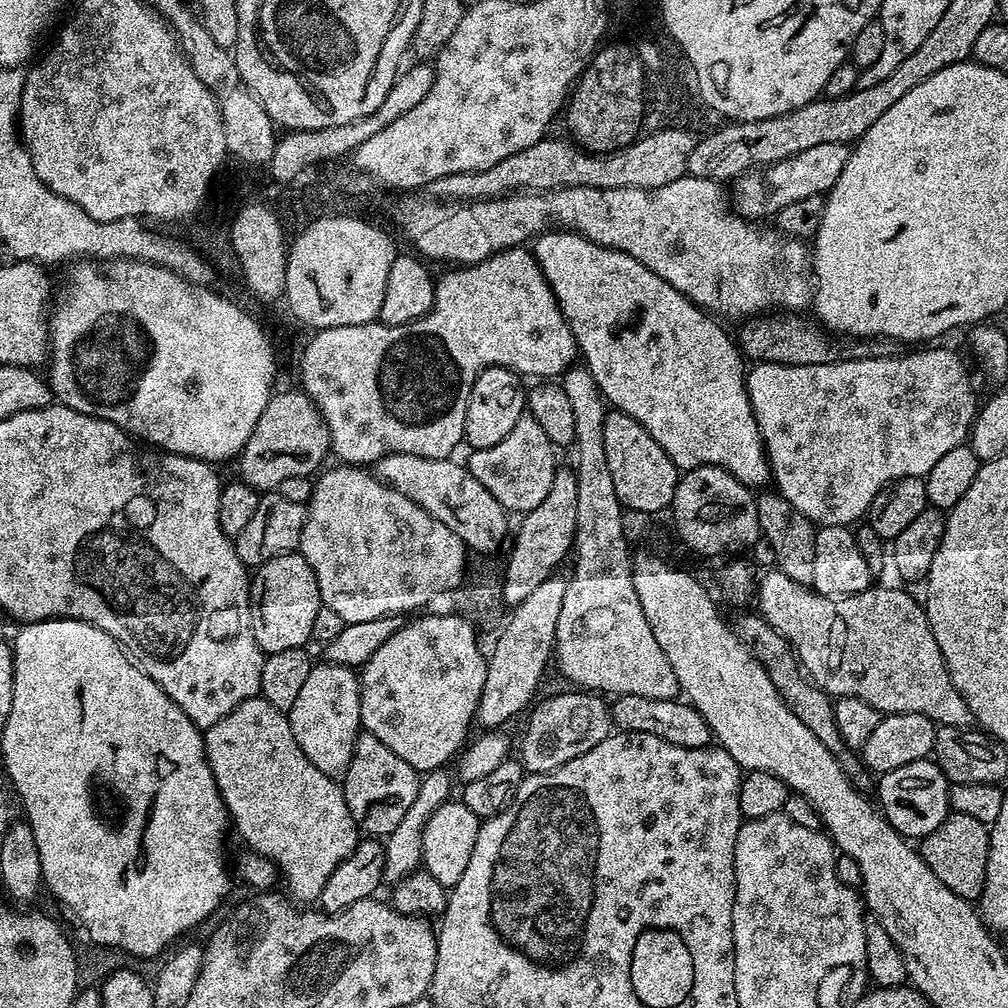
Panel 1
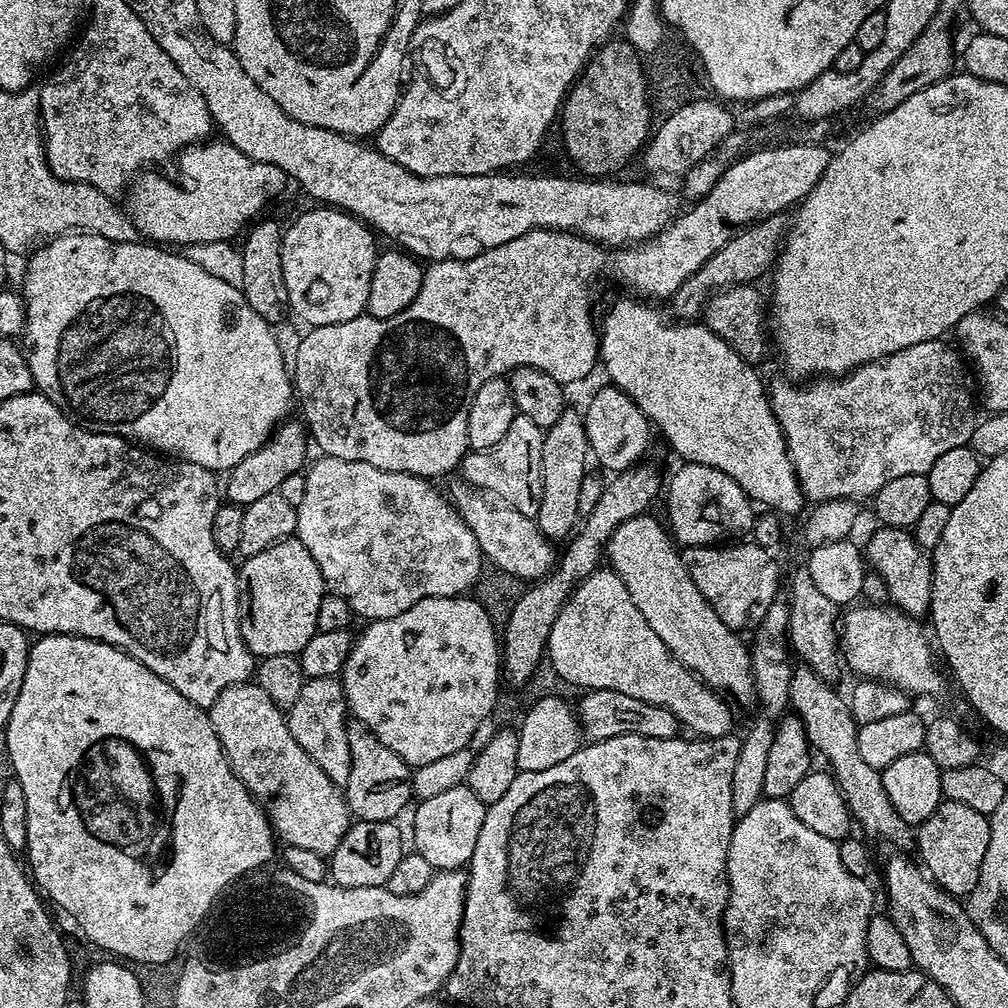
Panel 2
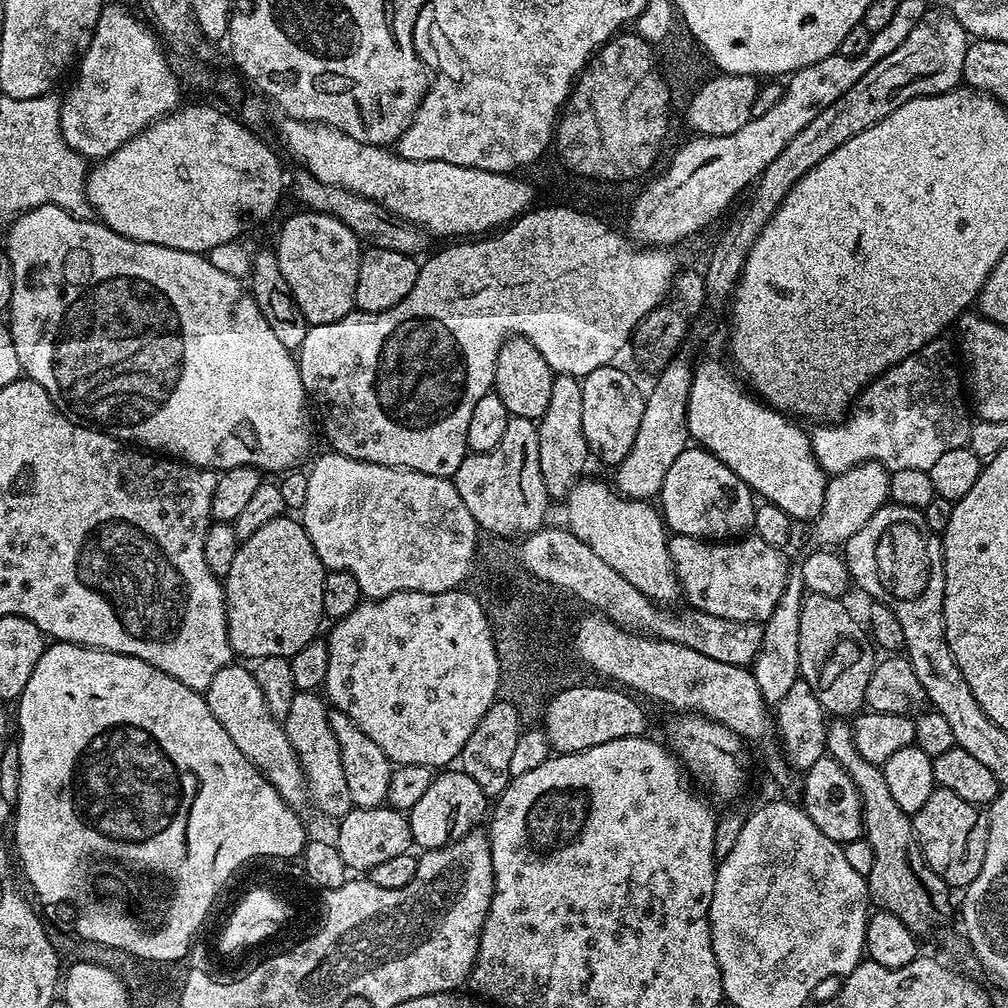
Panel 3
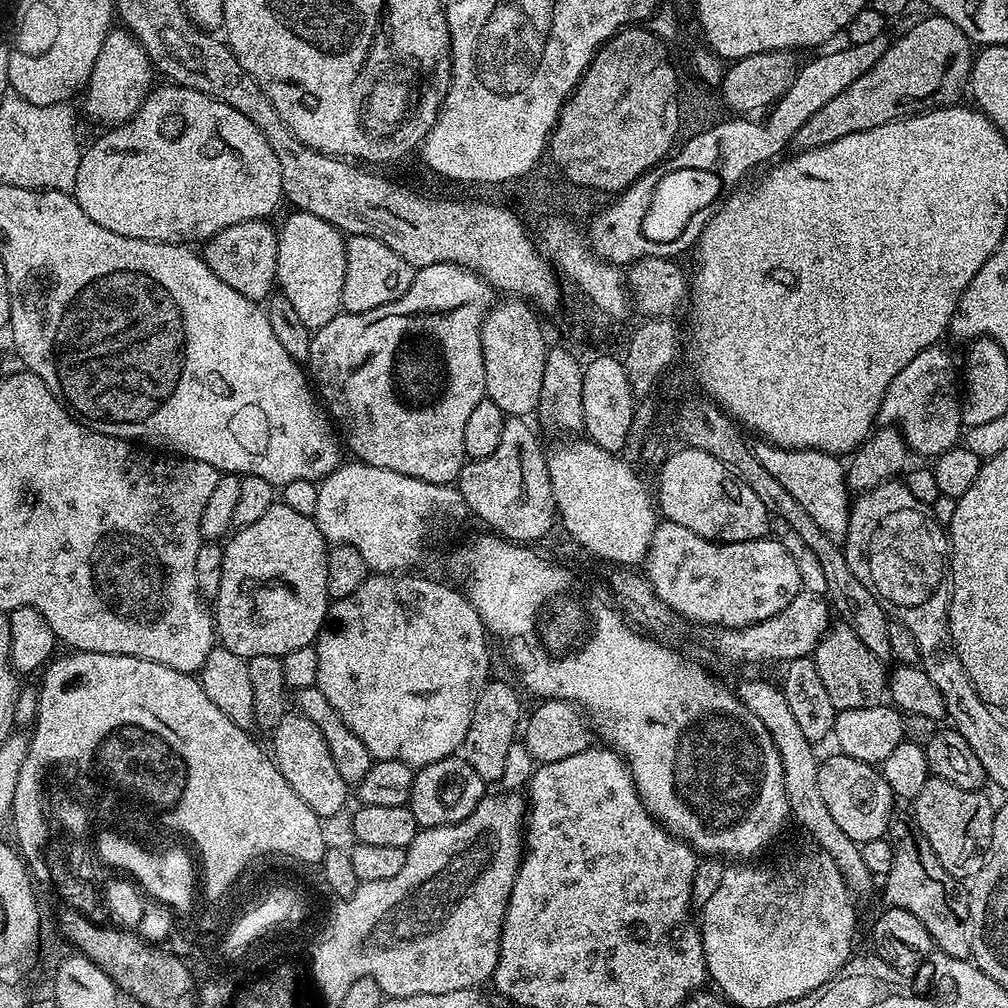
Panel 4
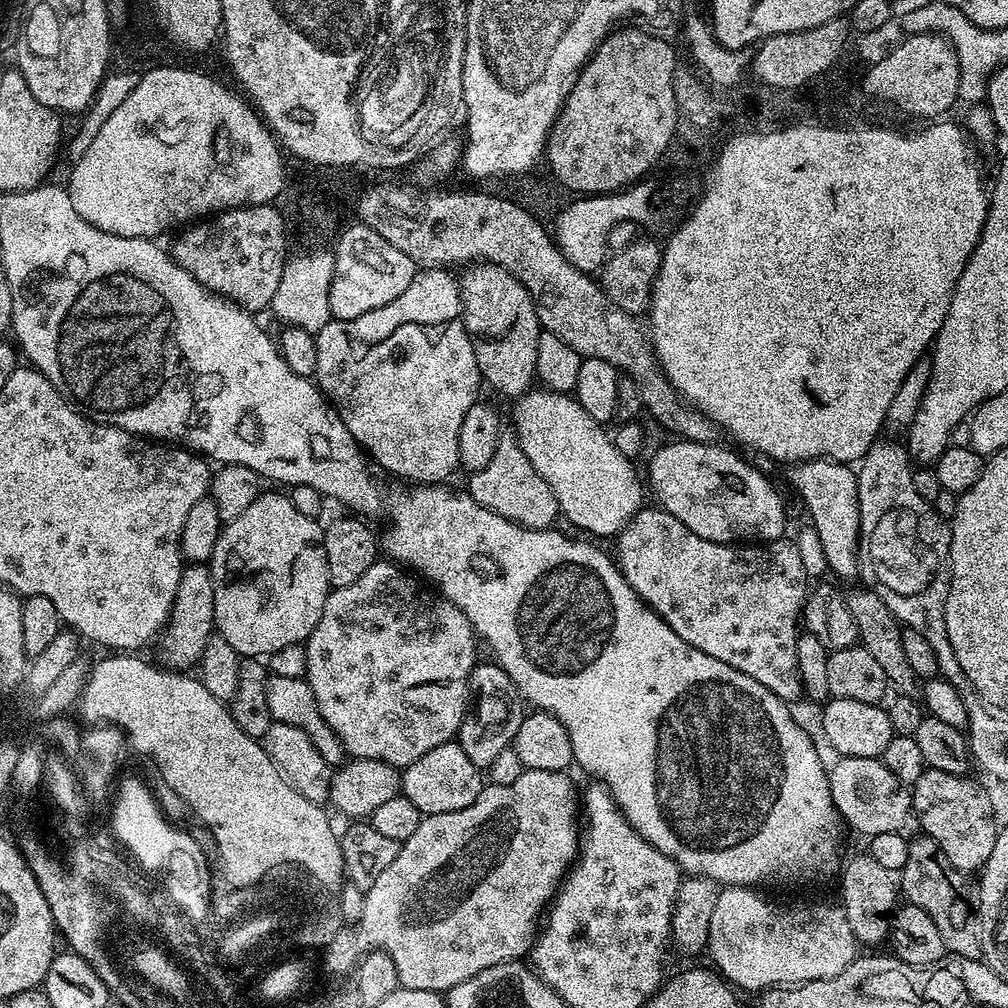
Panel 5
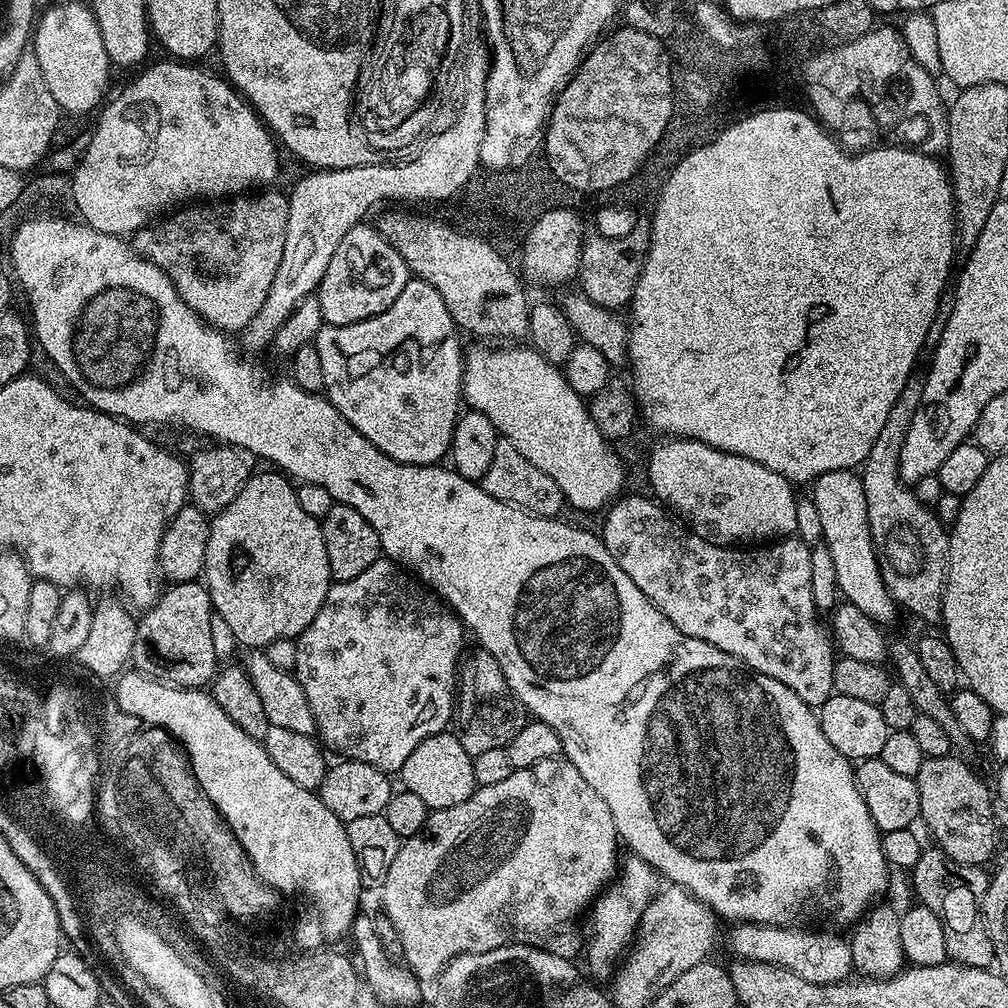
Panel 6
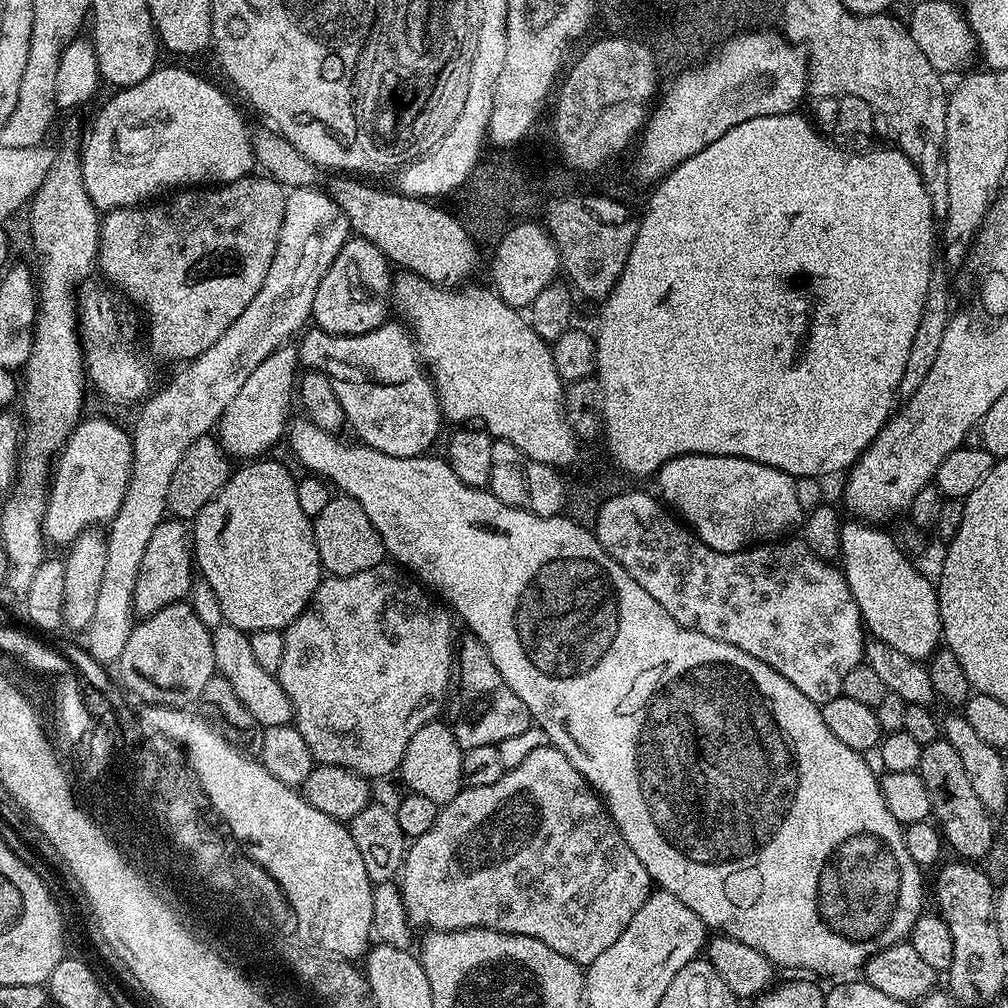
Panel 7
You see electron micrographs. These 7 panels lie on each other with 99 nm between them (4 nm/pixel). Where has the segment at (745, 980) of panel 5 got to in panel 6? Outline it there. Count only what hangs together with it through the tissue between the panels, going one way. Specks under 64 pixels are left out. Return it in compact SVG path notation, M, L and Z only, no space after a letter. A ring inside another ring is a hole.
M740 922L733 928L736 929L728 936L733 957L782 966L811 984L838 984L853 975L852 945L845 937L843 940L828 932L807 932L804 926Z

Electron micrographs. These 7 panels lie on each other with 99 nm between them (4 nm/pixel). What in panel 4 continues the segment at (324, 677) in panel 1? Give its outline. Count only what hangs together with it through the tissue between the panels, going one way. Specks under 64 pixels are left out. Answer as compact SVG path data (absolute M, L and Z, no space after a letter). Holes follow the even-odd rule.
M289 710L278 722L276 728L271 729L272 748L270 755L276 763L276 769L290 782L290 790L314 810L314 814L321 818L336 816L344 808L348 796L350 800L350 786L342 782L342 774L334 766L334 758L330 758L330 746L326 746L326 738L322 738L322 730L310 722L302 713Z

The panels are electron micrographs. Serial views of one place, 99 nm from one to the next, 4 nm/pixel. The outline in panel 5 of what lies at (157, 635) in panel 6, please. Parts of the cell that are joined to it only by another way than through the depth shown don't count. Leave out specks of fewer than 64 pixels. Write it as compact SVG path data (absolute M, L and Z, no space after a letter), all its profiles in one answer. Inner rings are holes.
M189 563L178 582L178 594L174 598L172 614L159 637L160 656L165 665L172 670L192 670L206 650L206 642L214 635L214 586L211 571L204 564Z

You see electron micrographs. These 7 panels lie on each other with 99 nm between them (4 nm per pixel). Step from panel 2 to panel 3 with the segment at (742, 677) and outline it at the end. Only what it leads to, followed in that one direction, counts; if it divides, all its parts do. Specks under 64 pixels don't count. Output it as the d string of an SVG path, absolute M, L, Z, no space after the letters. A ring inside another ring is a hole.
M581 478L570 490L566 507L568 520L566 526L602 562L606 562L630 582L637 590L642 590L646 598L656 601L661 606L671 605L675 596L681 595L680 581L672 569L672 559L668 553L666 525L661 513L651 503L643 500L625 500L611 483L603 484L600 480Z

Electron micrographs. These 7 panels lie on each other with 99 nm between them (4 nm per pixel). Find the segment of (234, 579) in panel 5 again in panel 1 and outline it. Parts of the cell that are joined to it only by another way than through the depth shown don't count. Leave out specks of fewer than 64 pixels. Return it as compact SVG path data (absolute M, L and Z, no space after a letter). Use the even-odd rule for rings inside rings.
M299 551L270 558L255 569L248 589L254 638L266 654L303 648L312 640L314 617L321 608L318 578Z

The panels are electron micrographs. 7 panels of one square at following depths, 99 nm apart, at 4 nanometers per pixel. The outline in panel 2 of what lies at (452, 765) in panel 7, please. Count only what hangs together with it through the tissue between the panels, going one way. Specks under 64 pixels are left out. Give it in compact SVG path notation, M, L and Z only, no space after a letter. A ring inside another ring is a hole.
M467 783L454 786L454 790L446 790L434 798L426 798L415 805L416 813L412 816L412 840L415 851L430 862L434 870L454 872L463 869L472 860L474 845L478 842L478 834L482 830L482 822L488 809L468 788Z

